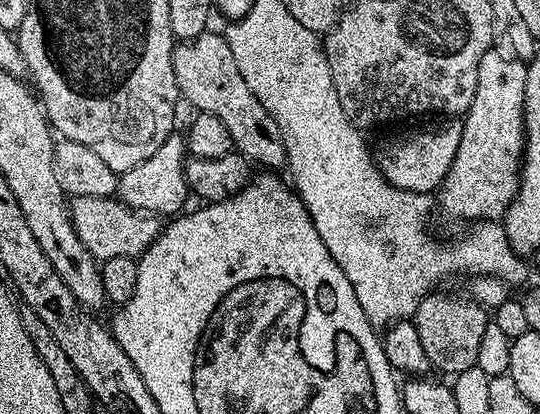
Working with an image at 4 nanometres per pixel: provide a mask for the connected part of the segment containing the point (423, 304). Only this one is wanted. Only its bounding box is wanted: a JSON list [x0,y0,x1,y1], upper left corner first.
[413,294,489,377]

